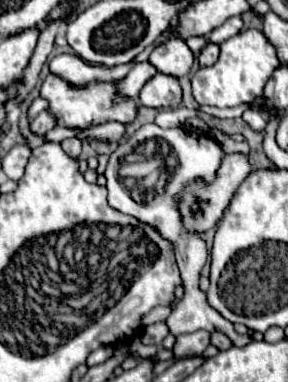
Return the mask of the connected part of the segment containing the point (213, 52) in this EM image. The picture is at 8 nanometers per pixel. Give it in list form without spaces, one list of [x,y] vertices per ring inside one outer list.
[[[207,43],[207,45],[201,49],[199,65],[201,65],[201,67],[209,67],[209,65],[215,63],[217,57],[219,57],[219,45],[215,45],[215,43]]]

